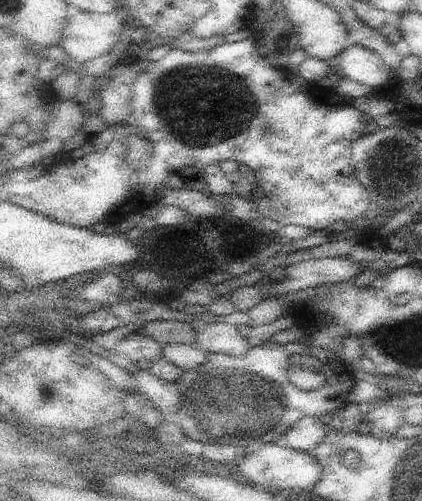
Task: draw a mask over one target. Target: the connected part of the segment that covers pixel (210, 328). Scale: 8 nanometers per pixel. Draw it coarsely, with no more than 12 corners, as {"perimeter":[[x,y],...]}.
{"perimeter":[[209,322],[197,346],[243,356],[251,348],[235,324]]}

